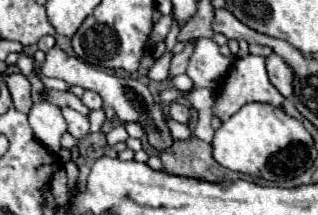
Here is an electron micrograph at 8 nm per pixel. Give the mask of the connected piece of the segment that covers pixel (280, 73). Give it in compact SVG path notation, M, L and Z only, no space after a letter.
M271 53L267 57L267 73L269 73L269 81L275 85L275 89L283 95L283 97L291 97L293 95L293 71L291 67L275 53Z

